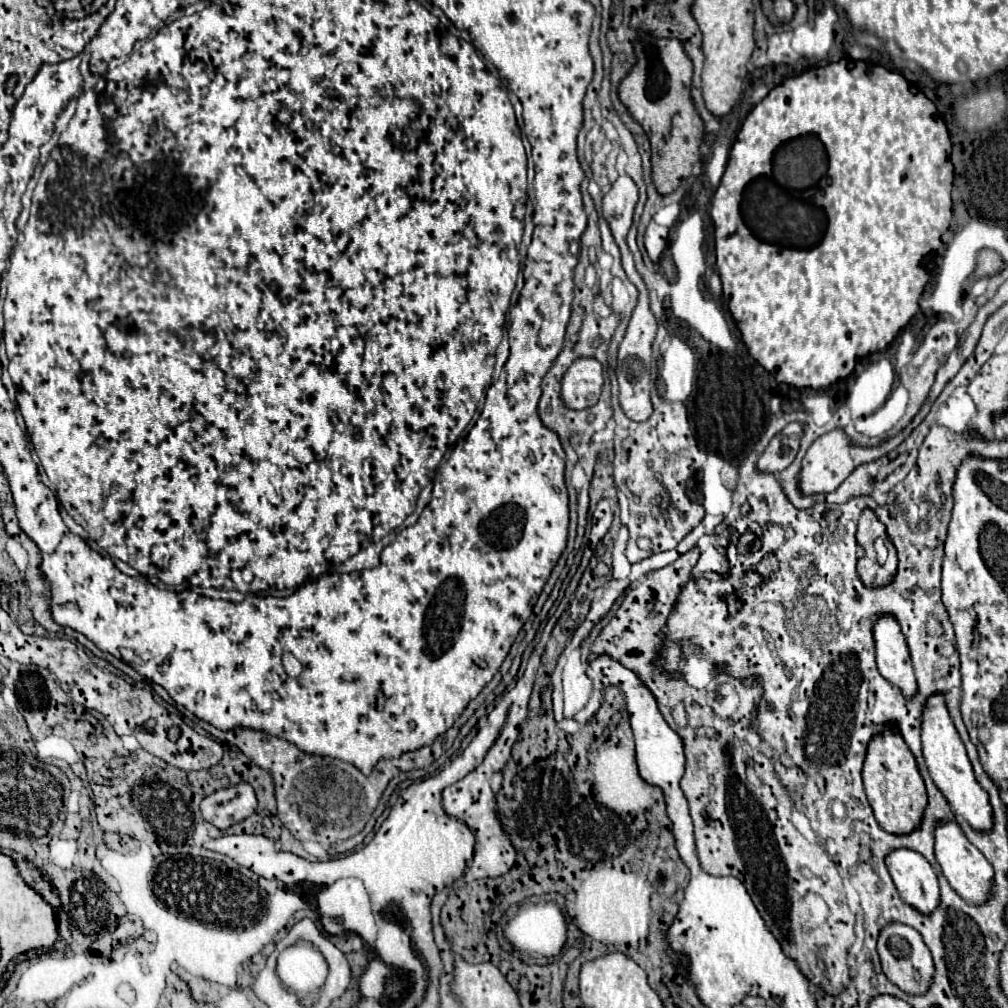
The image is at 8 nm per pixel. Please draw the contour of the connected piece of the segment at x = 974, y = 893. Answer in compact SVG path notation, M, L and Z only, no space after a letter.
M955 819L935 821L933 839L935 839L935 859L941 865L941 873L947 877L949 885L965 901L969 901L973 905L983 903L989 897L989 889L991 889L991 879L993 879L991 863L983 857L983 853L975 845L971 845L971 841L965 837L961 825Z

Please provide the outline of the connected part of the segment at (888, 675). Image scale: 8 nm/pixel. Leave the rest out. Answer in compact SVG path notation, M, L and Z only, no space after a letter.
M891 613L879 615L873 623L873 639L879 673L911 697L917 691L917 683L899 621Z

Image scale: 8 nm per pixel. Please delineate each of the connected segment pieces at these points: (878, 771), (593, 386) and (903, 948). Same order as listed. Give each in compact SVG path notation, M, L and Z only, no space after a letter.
M889 723L881 733L875 733L867 745L867 757L863 765L863 783L879 825L891 833L909 833L925 809L927 793L919 775L913 753L895 723Z
M581 357L563 375L563 401L571 409L587 409L599 401L603 389L603 367L595 357Z
M899 921L887 923L879 931L877 953L879 953L879 959L881 959L885 975L895 985L899 985L903 991L913 993L913 995L921 995L921 993L925 993L929 989L931 977L933 977L933 959L931 959L931 953L927 949L927 945L921 939L921 935L917 933L917 929L913 929L909 925L903 925Z

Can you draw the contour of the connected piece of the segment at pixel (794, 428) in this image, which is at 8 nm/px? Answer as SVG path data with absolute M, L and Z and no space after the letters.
M797 421L789 423L781 433L777 433L771 439L757 467L765 473L781 473L783 469L787 469L799 451L801 437L803 437L803 425Z

